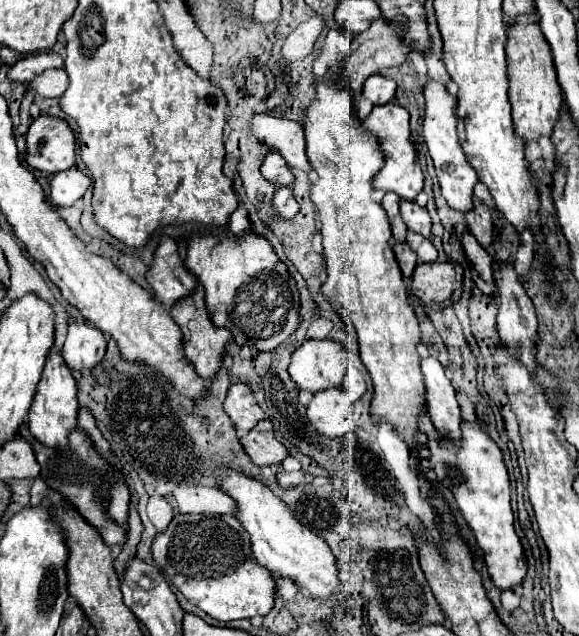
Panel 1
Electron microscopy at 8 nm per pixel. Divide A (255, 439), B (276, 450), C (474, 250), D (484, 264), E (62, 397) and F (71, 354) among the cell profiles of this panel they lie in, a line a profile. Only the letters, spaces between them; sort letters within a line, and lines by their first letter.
A B
C D
E
F

